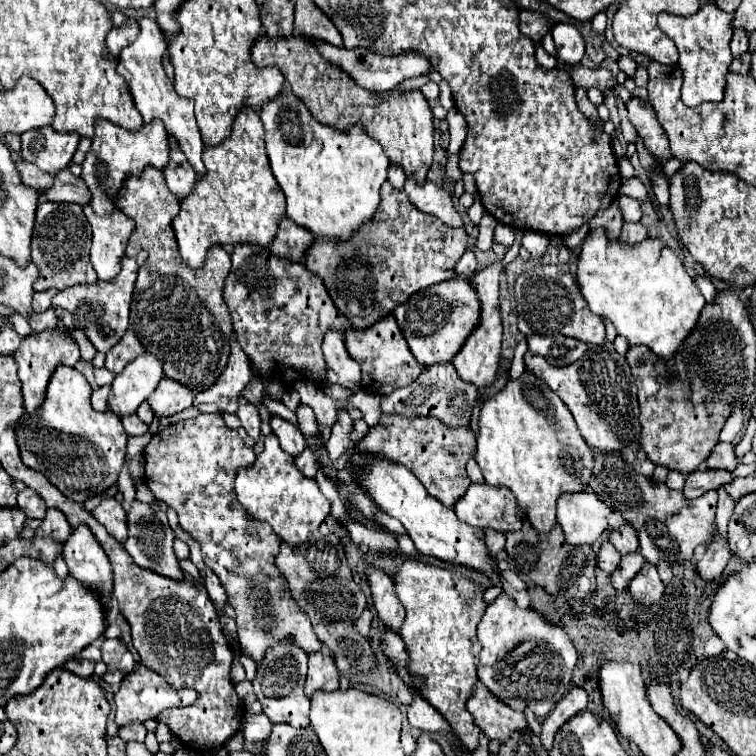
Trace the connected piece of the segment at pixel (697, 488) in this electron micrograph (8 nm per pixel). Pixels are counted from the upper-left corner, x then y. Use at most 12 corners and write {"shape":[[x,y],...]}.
{"shape":[[698,467],[686,475],[684,495],[694,499],[734,479],[728,469]]}

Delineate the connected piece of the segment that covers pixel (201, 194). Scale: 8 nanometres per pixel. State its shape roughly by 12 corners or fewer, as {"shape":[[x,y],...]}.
{"shape":[[258,111],[204,147],[206,173],[172,221],[180,257],[268,247],[284,195]]}

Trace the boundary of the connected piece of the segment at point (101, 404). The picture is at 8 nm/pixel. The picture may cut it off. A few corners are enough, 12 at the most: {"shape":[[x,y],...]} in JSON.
{"shape":[[110,385],[92,393],[92,407],[96,411],[108,409]]}

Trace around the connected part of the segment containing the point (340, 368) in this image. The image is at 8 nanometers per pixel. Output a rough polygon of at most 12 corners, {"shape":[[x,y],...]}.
{"shape":[[344,333],[322,343],[326,381],[356,391],[360,367],[344,347]]}

